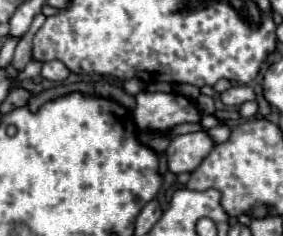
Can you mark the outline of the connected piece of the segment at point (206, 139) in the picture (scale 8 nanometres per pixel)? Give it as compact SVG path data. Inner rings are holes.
M199 131L199 133L187 133L177 135L167 147L167 167L171 173L191 173L199 167L199 163L209 155L213 149L213 139Z

